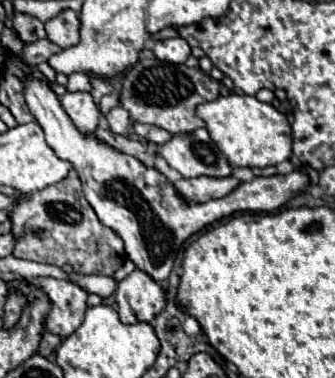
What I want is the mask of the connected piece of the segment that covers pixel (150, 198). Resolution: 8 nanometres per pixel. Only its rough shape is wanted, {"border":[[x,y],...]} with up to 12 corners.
{"border":[[33,72],[25,100],[129,260],[167,280],[191,234],[275,212],[299,170],[189,206],[155,168],[83,136]]}

